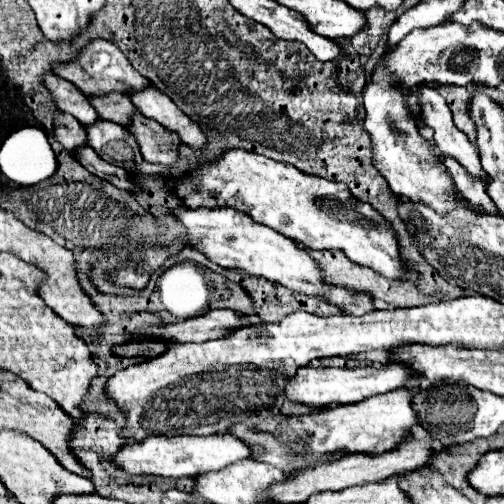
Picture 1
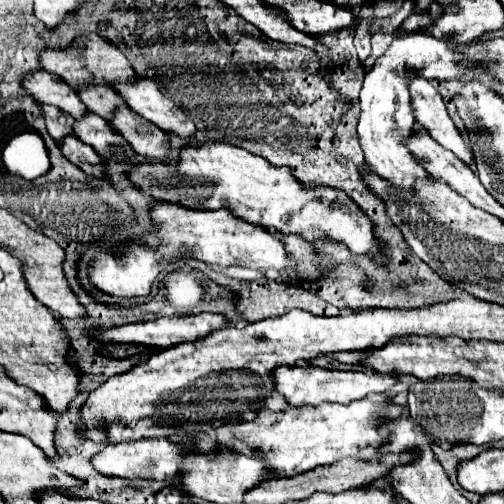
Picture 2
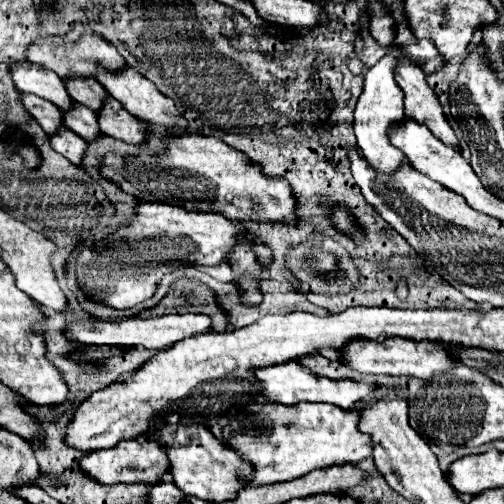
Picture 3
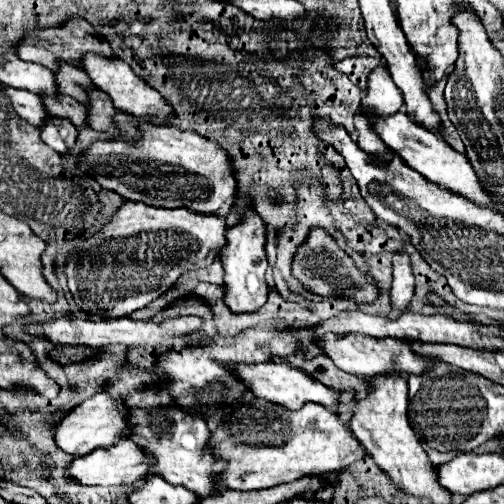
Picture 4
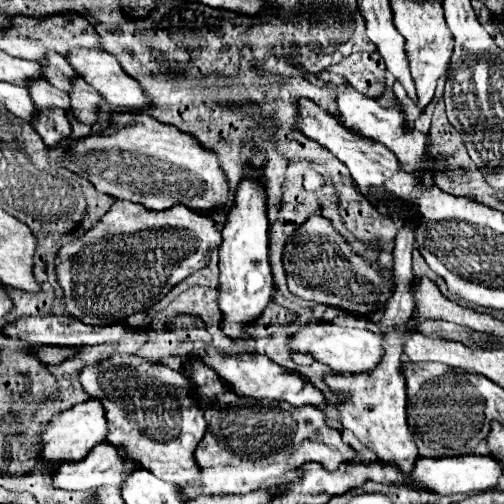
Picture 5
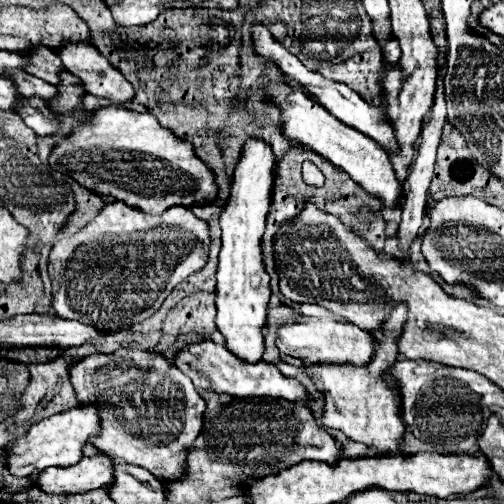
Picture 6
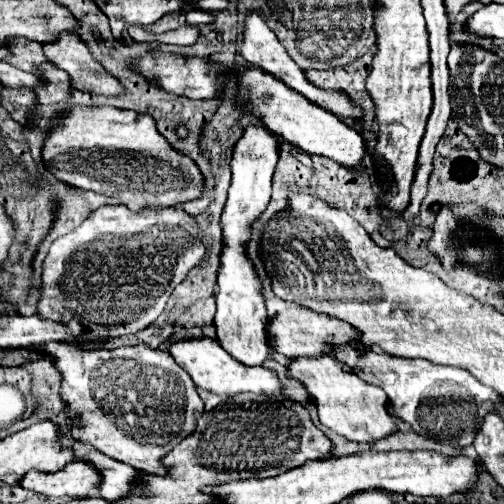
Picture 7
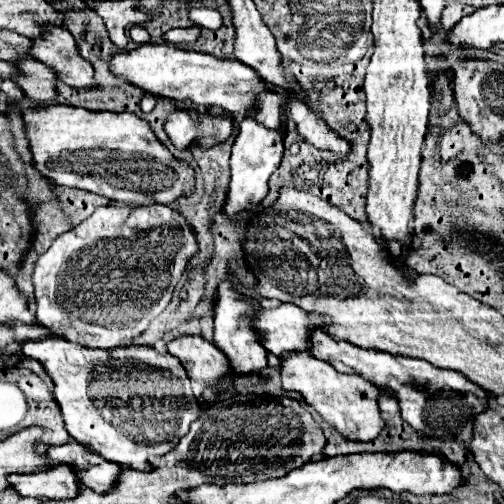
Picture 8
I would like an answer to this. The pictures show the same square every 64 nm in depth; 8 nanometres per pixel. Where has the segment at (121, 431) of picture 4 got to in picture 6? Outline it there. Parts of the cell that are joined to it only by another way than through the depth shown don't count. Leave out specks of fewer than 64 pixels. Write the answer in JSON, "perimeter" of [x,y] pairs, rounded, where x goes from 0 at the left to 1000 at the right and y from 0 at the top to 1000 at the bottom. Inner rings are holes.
{"perimeter":[[[159,802],[67,841],[56,861],[40,865],[16,889],[16,925],[32,944],[52,944],[67,929],[87,933],[99,925],[143,925],[167,905],[163,893],[171,881],[179,881],[179,869],[194,865],[198,857],[198,817],[190,802]]]}

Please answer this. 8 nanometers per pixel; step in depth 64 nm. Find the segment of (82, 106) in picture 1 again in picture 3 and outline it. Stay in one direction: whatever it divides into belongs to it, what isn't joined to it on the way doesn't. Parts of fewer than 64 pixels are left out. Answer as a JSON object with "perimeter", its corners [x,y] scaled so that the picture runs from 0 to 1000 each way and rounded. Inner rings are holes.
{"perimeter":[[[63,123],[28,127],[24,155],[40,183],[99,198],[127,222],[147,214],[147,198],[135,190],[131,163],[119,159],[111,143],[95,143],[91,135],[79,135],[79,127],[63,127]]]}

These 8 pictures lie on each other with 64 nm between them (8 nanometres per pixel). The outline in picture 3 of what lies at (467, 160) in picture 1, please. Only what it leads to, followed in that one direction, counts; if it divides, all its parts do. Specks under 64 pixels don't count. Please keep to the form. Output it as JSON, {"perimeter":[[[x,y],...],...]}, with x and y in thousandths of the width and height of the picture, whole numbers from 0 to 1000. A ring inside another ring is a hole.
{"perimeter":[[[802,127],[802,135],[786,143],[786,159],[794,159],[794,175],[802,175],[806,187],[806,230],[829,246],[841,246],[881,286],[913,298],[905,262],[893,250],[865,183],[849,171],[841,143],[833,143],[825,127]]]}

